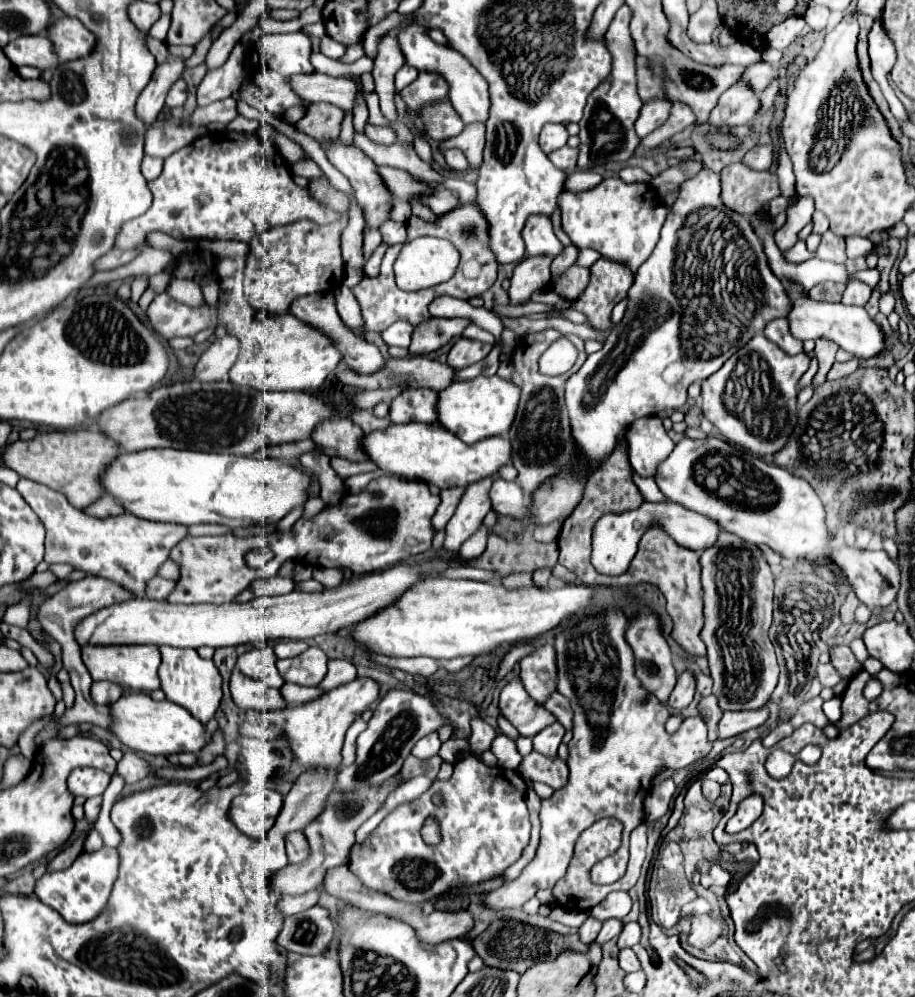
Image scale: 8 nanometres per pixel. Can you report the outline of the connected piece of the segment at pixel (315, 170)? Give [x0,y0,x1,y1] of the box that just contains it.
[290,159,324,181]

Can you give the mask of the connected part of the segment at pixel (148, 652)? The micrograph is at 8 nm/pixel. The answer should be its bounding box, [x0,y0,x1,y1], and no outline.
[82,645,160,693]

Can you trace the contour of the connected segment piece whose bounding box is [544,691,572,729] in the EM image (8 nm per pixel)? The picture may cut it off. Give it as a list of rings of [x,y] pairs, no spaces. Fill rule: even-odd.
[[[554,691],[548,701],[544,701],[544,707],[548,707],[566,729],[572,729],[572,707],[568,699],[564,699],[558,691]]]

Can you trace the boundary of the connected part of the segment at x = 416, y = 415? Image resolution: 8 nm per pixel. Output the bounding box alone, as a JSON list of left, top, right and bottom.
[390,389,438,423]

